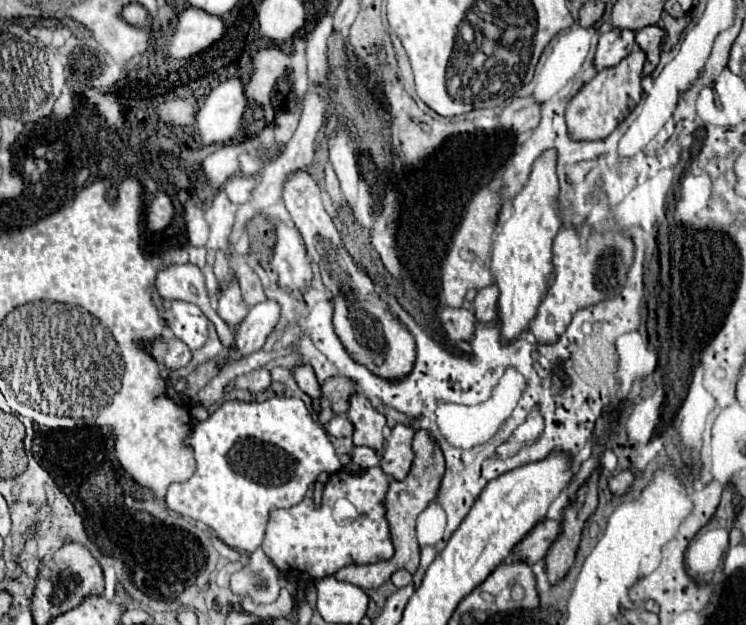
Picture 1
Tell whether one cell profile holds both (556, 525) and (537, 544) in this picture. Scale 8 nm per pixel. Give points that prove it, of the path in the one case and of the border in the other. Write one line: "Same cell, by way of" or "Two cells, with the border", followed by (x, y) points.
Same cell, by way of (537, 540)

